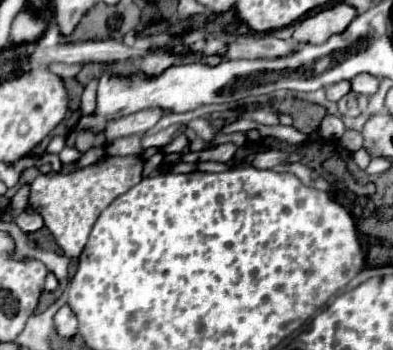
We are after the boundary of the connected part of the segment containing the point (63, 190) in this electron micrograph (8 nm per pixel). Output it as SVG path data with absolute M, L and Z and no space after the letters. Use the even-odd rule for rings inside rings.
M107 156L73 174L43 174L31 184L29 206L39 212L45 226L63 248L65 256L79 258L99 214L123 192L143 180L145 160L141 156Z

